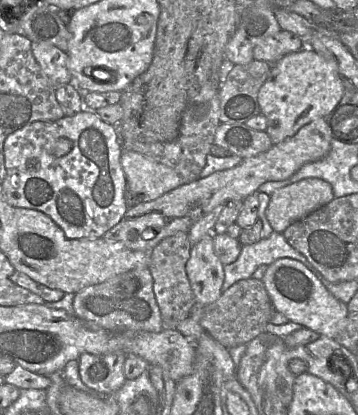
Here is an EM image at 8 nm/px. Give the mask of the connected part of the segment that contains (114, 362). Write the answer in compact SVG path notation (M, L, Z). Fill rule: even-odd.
M113 352L102 355L82 353L79 358L79 375L89 388L110 394L118 391L125 381L124 362L127 355Z

